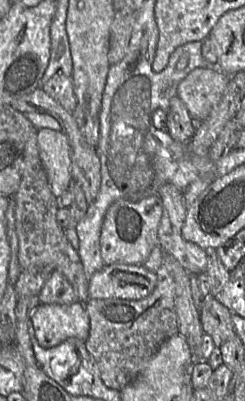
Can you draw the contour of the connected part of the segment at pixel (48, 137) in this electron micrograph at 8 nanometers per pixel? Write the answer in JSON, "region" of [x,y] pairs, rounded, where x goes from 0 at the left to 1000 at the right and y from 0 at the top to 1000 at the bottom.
{"region":[[[180,319],[155,327],[151,357],[208,476],[241,491],[298,454],[282,347],[257,327]]]}

